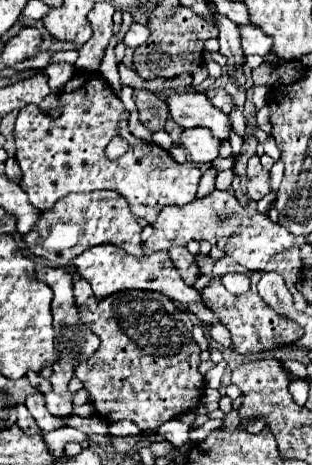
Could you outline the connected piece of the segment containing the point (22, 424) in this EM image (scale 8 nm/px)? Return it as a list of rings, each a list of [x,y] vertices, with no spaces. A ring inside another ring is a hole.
[[[21,404],[21,406],[17,406],[17,414],[19,414],[19,420],[17,420],[17,426],[25,432],[25,434],[29,434],[29,436],[35,436],[35,434],[39,434],[41,430],[39,430],[39,426],[35,424],[35,420],[33,420],[33,416],[29,414],[29,410]]]

